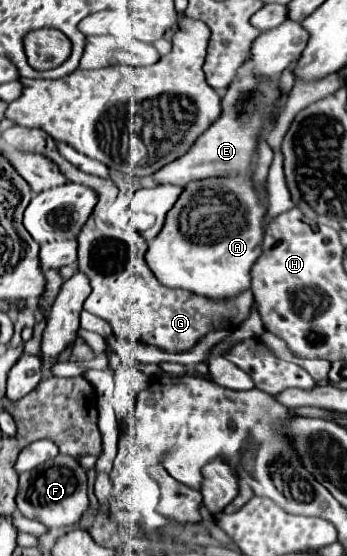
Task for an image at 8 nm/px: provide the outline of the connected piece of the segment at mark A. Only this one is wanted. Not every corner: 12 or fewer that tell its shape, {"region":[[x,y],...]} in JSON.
{"region":[[252,179],[186,185],[146,251],[172,289],[250,289],[266,205]]}

